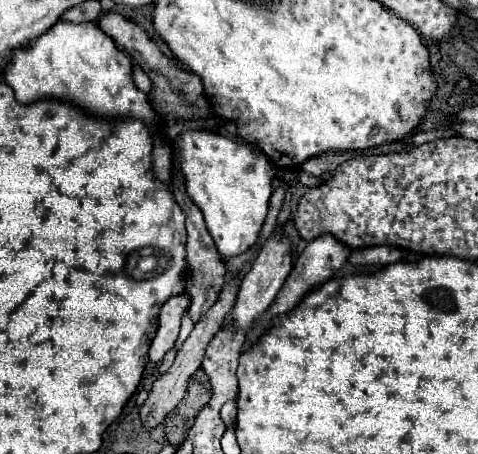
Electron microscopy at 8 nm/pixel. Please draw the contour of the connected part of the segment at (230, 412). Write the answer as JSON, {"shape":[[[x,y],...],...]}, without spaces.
{"shape":[[[234,401],[226,403],[226,405],[222,407],[220,415],[222,415],[222,421],[224,421],[226,429],[232,429],[232,427],[234,427],[234,419],[236,419],[236,403],[234,403]]]}

